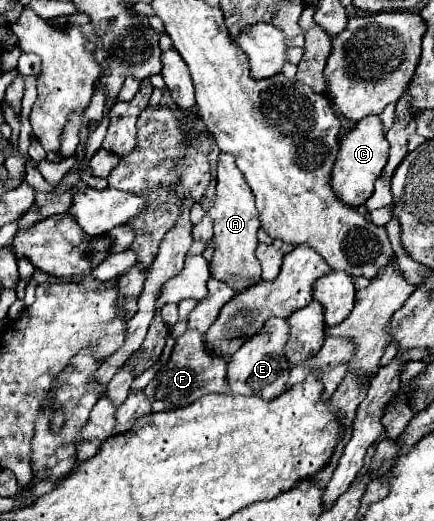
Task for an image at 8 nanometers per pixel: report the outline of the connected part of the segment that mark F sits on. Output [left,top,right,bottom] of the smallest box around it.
[145,329,229,411]

